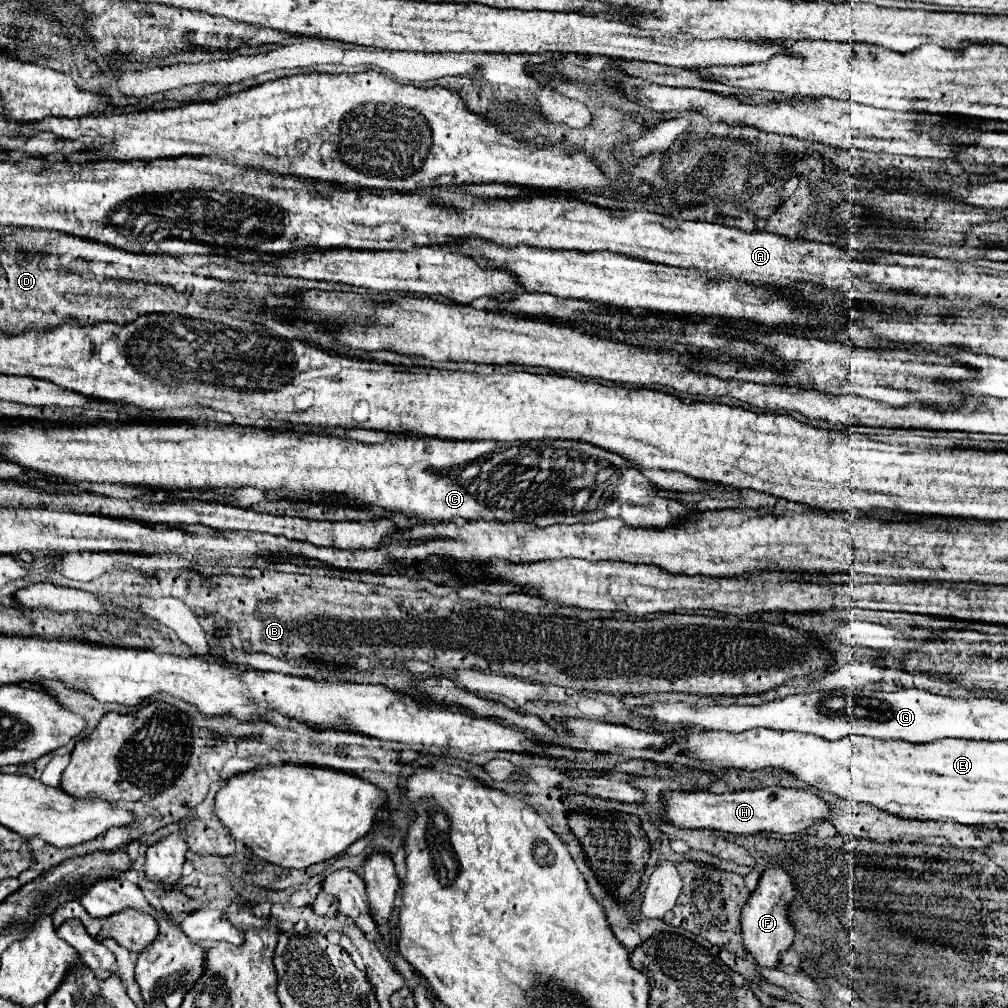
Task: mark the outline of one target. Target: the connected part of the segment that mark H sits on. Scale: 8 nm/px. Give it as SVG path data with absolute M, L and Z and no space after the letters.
M762 788L762 790L742 790L732 794L670 792L664 796L664 806L666 806L666 820L678 828L710 828L730 834L804 832L816 822L828 820L834 812L834 808L818 794L814 794L812 790L798 790L798 788Z

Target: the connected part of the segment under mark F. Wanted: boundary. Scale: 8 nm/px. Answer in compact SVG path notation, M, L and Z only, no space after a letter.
M778 864L768 866L762 874L756 890L750 894L750 900L742 908L742 936L746 950L754 956L760 966L776 966L780 952L790 948L794 940L794 928L788 924L788 904L792 904L792 878Z

